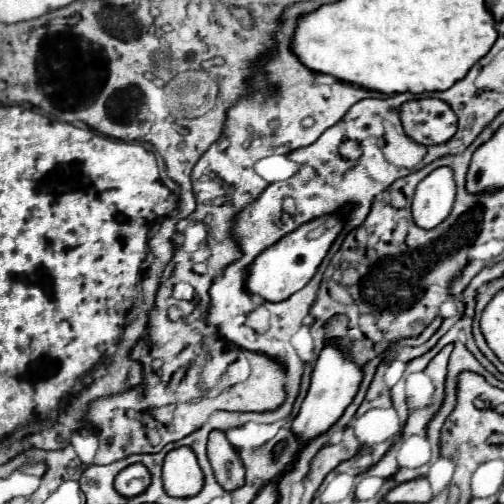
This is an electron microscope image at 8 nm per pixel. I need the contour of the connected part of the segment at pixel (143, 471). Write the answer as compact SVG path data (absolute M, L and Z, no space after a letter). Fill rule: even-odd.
M135 463L127 469L123 469L115 479L117 493L123 497L129 497L129 499L145 493L149 485L151 485L151 475L149 475L147 467L143 467L141 463Z

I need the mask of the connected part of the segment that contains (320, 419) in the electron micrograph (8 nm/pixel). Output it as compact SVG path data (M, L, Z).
M329 343L323 347L323 351L315 363L315 371L311 375L309 393L301 405L299 415L295 417L295 421L291 425L291 431L297 435L301 445L307 445L315 437L327 433L337 423L337 419L343 415L343 411L349 407L349 403L357 395L361 381L363 381L361 369L349 361L349 357L341 345Z

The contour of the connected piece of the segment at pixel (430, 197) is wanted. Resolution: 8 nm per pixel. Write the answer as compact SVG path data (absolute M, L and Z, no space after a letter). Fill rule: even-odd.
M439 167L427 175L413 197L411 215L419 229L431 231L441 225L451 213L455 199L455 181L451 167Z

